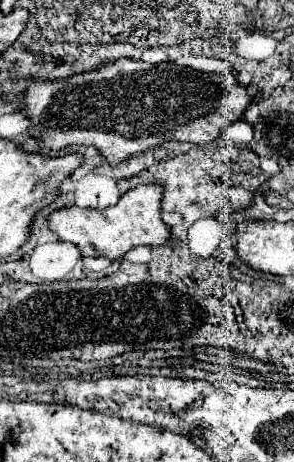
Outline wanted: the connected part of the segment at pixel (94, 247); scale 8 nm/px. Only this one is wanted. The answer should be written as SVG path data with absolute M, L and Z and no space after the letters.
M148 183L126 191L114 207L106 209L80 209L66 207L50 215L50 229L62 239L74 243L84 257L108 257L120 261L130 249L140 245L158 247L170 239L170 227L162 221L160 211L162 185Z

